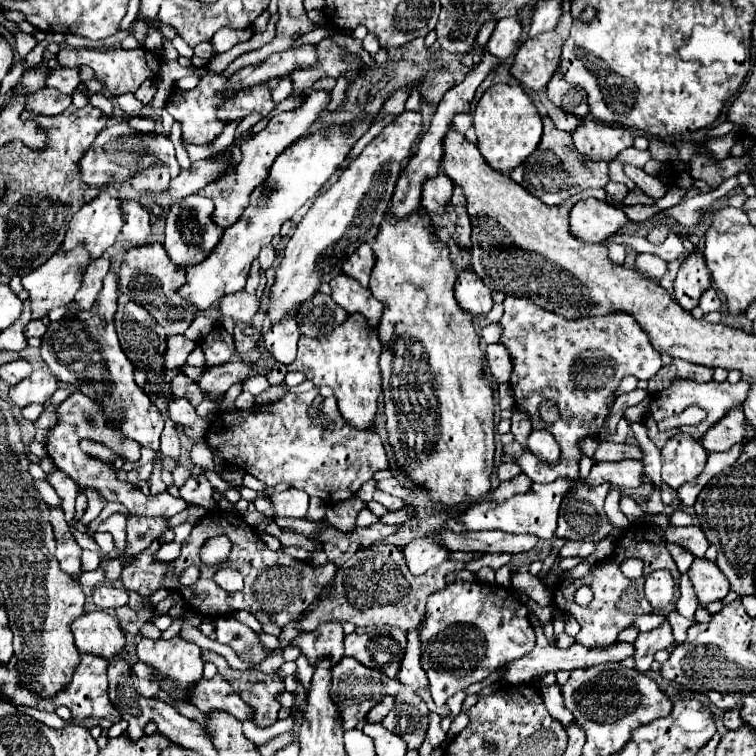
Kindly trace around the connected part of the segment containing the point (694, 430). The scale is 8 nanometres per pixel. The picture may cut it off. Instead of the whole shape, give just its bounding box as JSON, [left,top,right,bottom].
[644,379,750,447]

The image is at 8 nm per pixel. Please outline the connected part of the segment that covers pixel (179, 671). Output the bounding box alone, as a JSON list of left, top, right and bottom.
[138,633,202,701]

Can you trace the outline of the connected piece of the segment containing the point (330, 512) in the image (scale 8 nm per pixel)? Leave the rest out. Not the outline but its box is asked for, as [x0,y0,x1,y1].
[322,497,366,531]

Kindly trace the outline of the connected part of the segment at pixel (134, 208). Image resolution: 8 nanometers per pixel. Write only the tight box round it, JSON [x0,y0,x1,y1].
[122,201,152,247]

